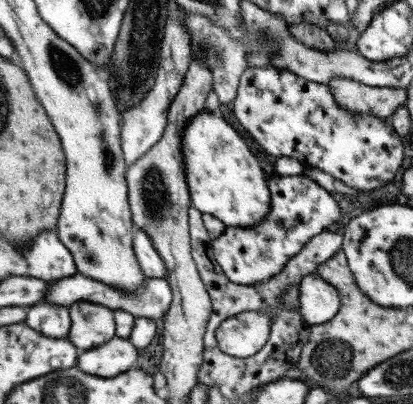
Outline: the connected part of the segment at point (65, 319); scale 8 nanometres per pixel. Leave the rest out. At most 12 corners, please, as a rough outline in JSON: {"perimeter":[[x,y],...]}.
{"perimeter":[[43,301],[29,307],[29,328],[55,339],[71,328],[65,306]]}

